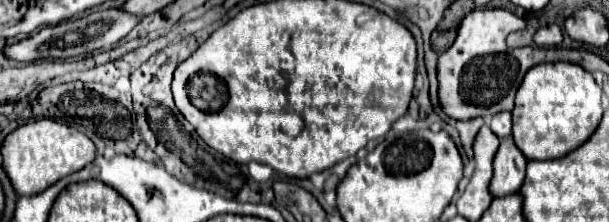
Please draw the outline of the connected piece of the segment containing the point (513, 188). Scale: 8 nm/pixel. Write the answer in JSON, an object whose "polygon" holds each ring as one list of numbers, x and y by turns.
{"polygon":[[511,137,503,139,493,159,493,181,491,181,493,195,503,197,517,193,525,179,525,167,527,167,527,159,517,149,515,141]]}

